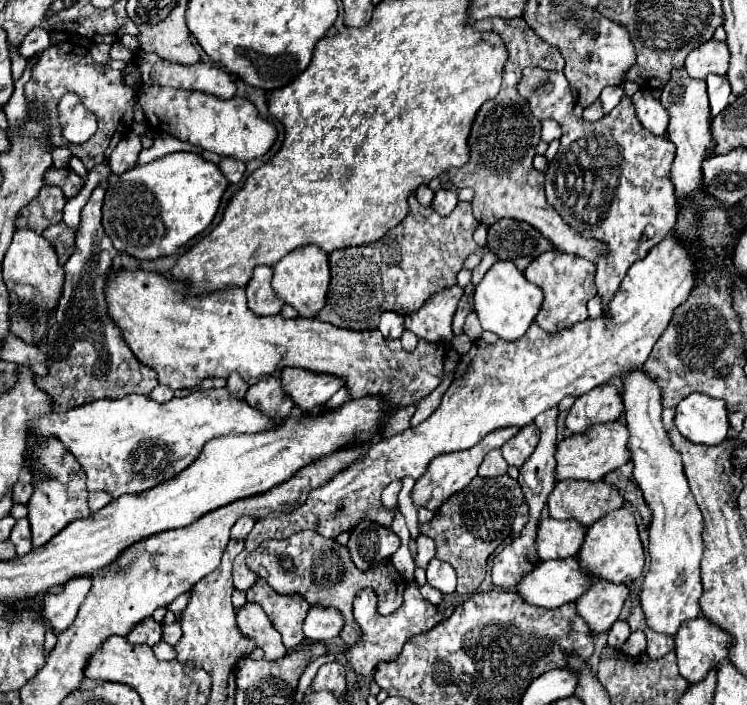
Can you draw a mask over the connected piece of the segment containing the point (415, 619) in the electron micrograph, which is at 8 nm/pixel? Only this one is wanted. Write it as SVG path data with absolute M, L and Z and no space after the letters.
M409 584L407 586L407 594L405 594L405 602L403 606L389 614L389 616L381 616L377 610L375 610L375 592L371 588L365 588L365 590L359 590L357 596L355 596L355 604L353 604L353 612L355 612L355 618L359 622L359 626L363 628L363 640L355 646L351 646L345 656L349 660L349 664L353 666L353 670L357 674L363 674L363 676L369 676L379 662L389 662L389 660L395 660L401 650L403 650L403 644L411 638L411 636L417 636L417 634L423 634L423 632L429 632L429 628L435 628L439 622L443 622L443 612L433 606L431 602L423 600L421 592L419 592L419 586L417 584Z

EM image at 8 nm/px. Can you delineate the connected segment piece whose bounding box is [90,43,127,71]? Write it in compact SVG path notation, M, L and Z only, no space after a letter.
M94 44L90 49L90 54L93 60L103 66L109 66L110 68L122 71L127 63L120 60L113 60L109 56L110 45L108 44Z

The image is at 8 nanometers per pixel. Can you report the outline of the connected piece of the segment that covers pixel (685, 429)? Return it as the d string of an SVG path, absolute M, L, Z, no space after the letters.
M691 394L675 408L675 426L693 444L717 446L729 434L729 418L723 400L707 394Z

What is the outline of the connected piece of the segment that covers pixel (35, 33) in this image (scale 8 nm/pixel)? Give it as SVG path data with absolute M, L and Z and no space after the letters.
M35 28L31 30L25 40L23 40L23 46L21 46L21 54L25 58L31 58L35 54L41 54L43 50L47 50L51 46L51 36L45 28Z

